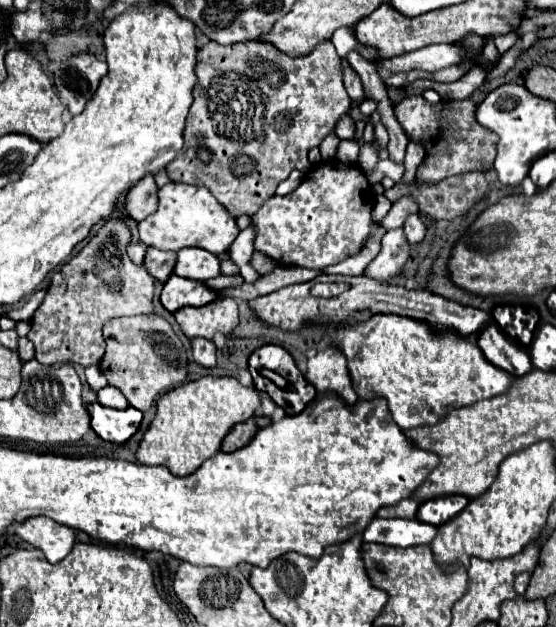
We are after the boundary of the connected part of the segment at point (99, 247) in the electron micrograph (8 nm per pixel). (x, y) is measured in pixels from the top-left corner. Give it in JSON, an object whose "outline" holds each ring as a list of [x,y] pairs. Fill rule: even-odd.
{"outline":[[[108,220],[80,254],[54,274],[44,302],[30,320],[30,332],[26,336],[34,344],[40,364],[68,362],[84,368],[100,364],[106,348],[102,326],[108,318],[154,314],[154,278],[144,268],[132,264],[126,254],[128,242],[130,230],[126,224],[122,220]]]}

